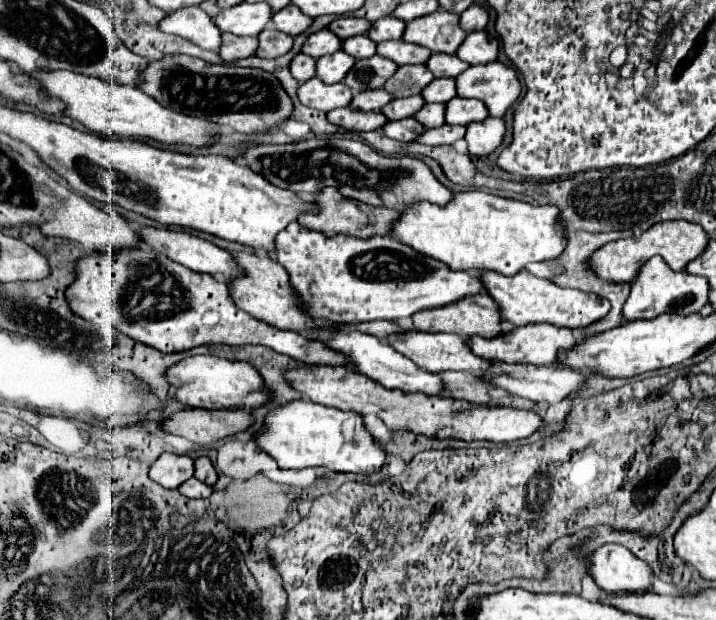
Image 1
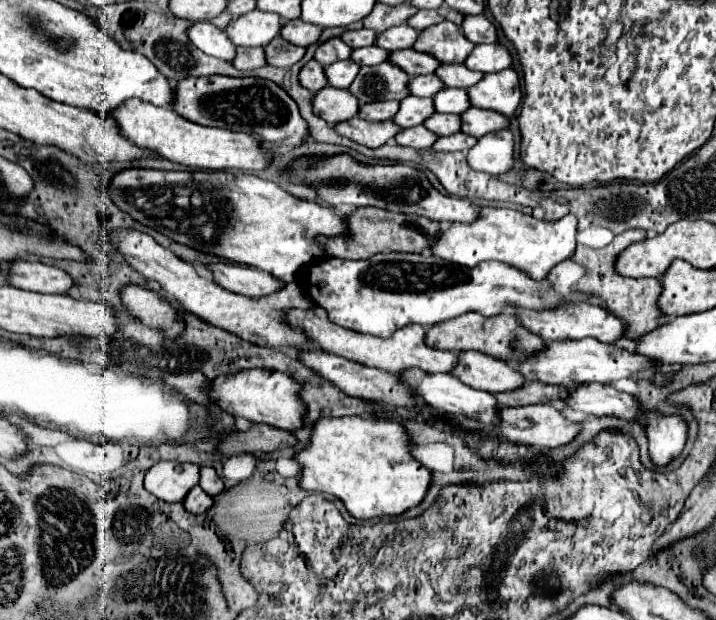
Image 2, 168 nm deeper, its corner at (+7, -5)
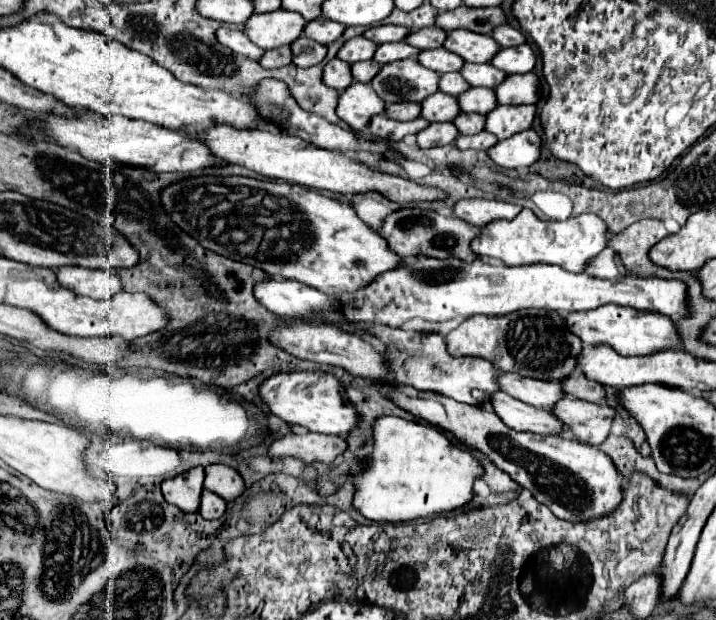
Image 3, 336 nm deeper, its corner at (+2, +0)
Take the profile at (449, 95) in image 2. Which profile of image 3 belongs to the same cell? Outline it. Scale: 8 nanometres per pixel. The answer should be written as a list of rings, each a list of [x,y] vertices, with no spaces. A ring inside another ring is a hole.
[[[471,87],[457,95],[459,109],[465,113],[489,113],[489,109],[497,107],[497,101],[493,97],[493,89],[489,87]]]

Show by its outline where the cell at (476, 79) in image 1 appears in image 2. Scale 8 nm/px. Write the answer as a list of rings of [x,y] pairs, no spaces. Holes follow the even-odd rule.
[[[512,68],[486,74],[476,86],[472,86],[472,90],[468,90],[468,96],[476,108],[496,110],[504,116],[512,116],[522,102],[520,78]]]

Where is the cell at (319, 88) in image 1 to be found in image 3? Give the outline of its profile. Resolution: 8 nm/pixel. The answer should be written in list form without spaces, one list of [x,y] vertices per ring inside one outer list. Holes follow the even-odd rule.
[[[353,81],[337,99],[337,117],[353,129],[365,129],[369,117],[383,113],[385,103],[377,97],[369,83]]]

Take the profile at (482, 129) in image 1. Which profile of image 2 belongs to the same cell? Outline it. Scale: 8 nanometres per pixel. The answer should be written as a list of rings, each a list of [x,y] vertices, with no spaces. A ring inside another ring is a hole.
[[[510,130],[492,132],[468,150],[468,164],[486,174],[506,174],[514,166],[514,136]]]

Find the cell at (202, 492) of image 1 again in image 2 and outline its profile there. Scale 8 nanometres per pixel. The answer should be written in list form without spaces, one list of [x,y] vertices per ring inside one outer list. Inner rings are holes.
[[[194,486],[184,500],[184,508],[192,514],[204,514],[212,504],[214,504],[212,496],[208,496],[200,486]]]

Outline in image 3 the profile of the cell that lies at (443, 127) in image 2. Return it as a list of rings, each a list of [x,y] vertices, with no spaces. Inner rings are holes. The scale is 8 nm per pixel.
[[[459,113],[453,119],[453,125],[457,125],[461,135],[475,135],[475,133],[483,131],[485,115],[479,115],[479,113]]]

